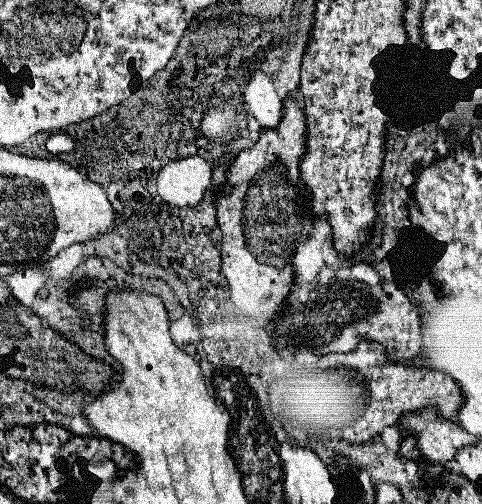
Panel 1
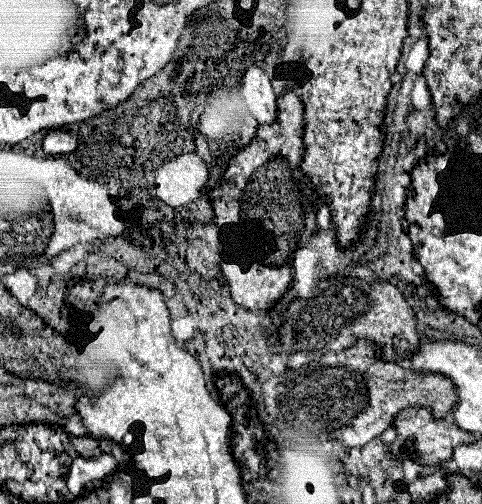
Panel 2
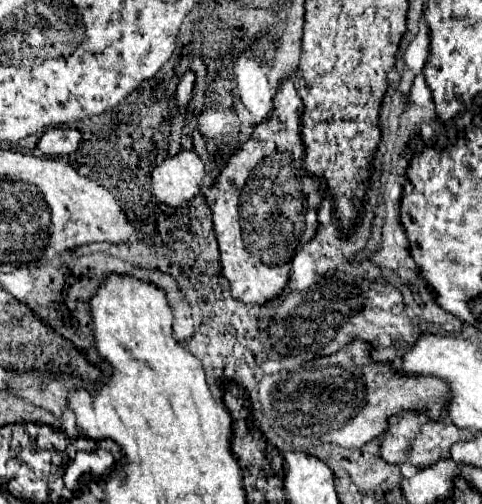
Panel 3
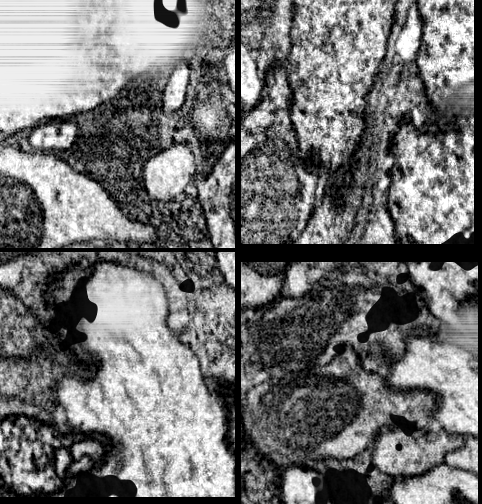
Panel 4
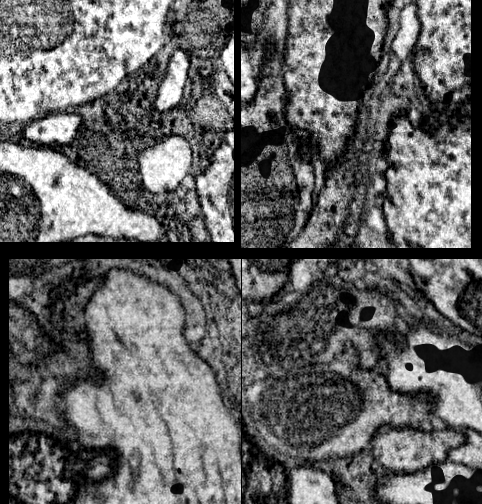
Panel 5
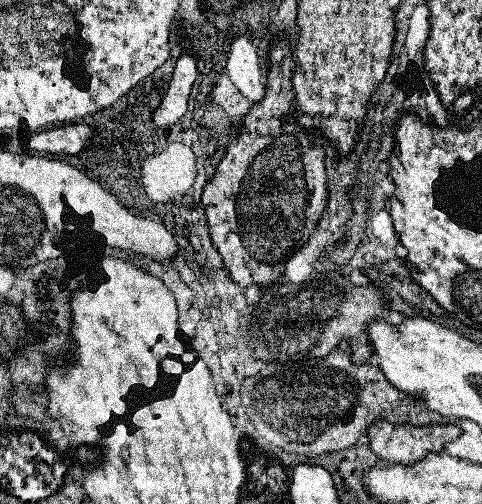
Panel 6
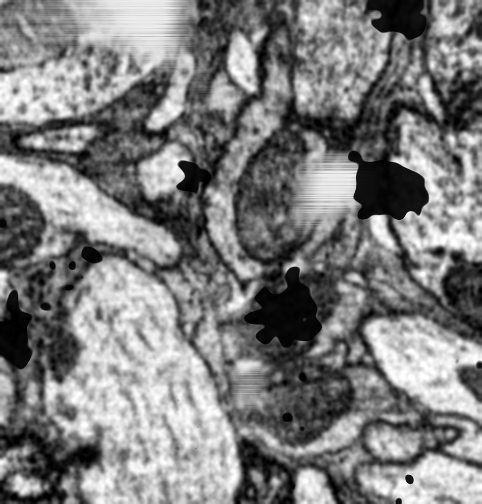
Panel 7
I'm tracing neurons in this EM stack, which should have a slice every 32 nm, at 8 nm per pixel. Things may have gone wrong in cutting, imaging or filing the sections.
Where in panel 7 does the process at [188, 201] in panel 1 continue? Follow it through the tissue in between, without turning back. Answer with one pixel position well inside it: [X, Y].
[170, 172]

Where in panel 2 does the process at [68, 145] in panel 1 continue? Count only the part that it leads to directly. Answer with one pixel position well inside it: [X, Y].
[56, 143]

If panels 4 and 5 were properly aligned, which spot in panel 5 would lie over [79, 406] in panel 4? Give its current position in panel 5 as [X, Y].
[93, 420]

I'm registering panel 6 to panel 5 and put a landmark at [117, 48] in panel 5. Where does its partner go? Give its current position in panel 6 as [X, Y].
[124, 59]

